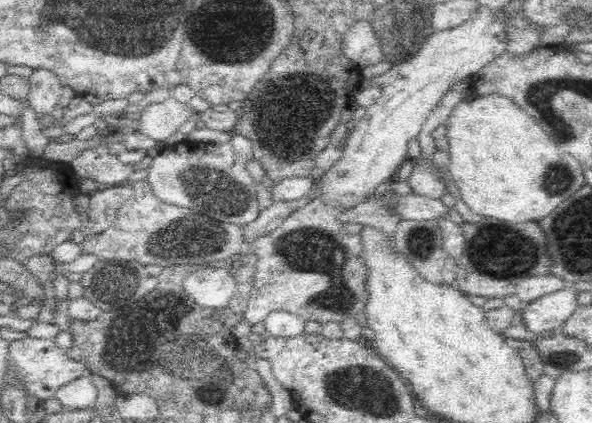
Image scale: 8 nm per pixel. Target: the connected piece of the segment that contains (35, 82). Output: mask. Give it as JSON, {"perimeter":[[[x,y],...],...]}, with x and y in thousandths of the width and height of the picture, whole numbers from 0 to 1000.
{"perimeter":[[[59,163],[51,177],[47,248],[61,270],[66,298],[76,310],[100,296],[93,286],[93,255],[100,251],[105,206],[96,180],[76,163]]]}

